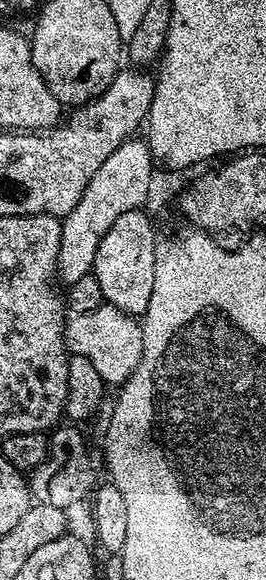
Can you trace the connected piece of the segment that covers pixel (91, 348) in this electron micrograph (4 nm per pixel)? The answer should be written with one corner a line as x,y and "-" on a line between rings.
109,304
98,306
95,310
71,313
64,322
63,342
71,355
79,354
92,360
103,382
114,388
121,387
122,383
130,379
140,364
144,348
141,321
135,315
126,314

